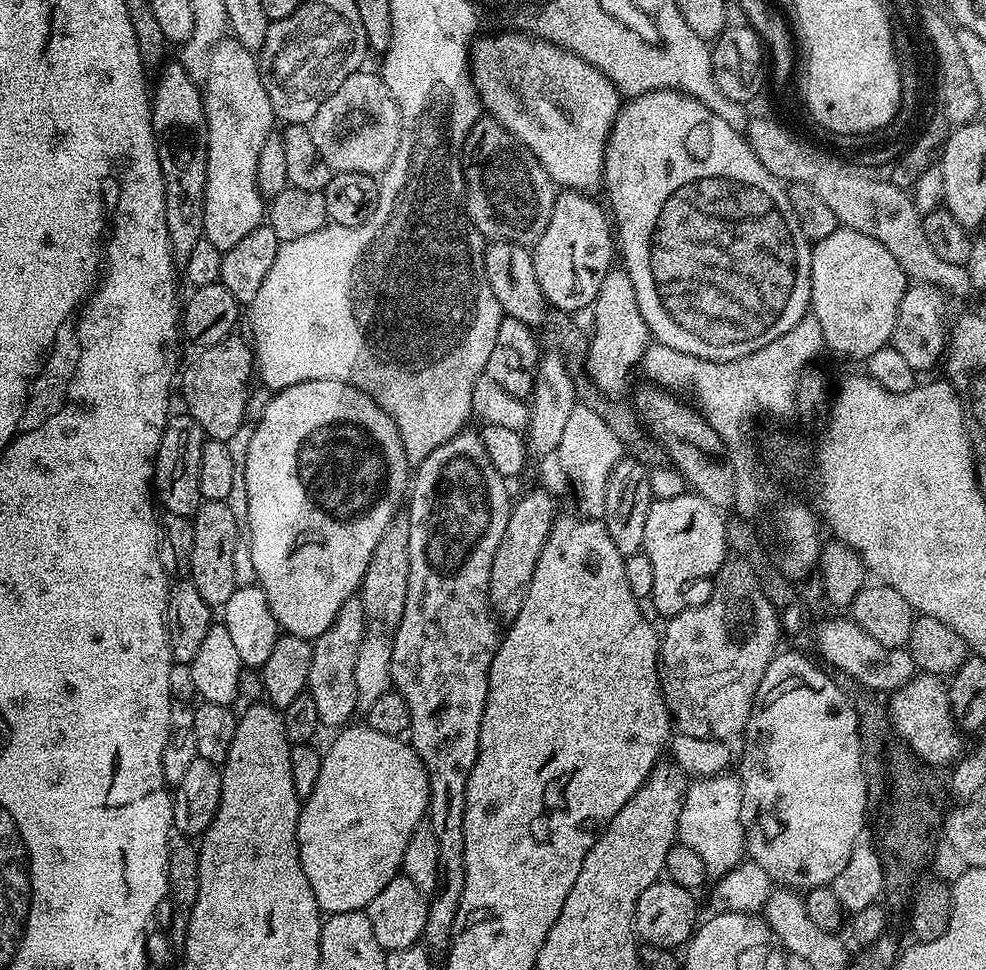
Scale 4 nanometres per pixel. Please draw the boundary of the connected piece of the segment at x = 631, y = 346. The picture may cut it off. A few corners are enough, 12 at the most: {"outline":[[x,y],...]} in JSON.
{"outline":[[627,269],[591,305],[588,376],[623,397],[650,343]]}

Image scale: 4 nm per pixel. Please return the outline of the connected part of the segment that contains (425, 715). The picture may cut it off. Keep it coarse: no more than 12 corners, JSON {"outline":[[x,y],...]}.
{"outline":[[480,432],[415,465],[391,687],[460,909],[466,782],[502,639],[490,566],[514,496]]}

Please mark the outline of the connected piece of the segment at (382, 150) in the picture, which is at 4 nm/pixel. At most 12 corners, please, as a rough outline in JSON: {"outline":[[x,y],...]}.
{"outline":[[350,74],[314,114],[333,172],[379,177],[400,137],[383,75]]}

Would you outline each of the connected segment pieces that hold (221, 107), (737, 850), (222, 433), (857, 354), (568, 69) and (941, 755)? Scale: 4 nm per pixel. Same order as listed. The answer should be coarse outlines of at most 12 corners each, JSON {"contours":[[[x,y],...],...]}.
{"contours":[[[221,38],[203,81],[204,239],[229,252],[266,220],[273,135],[257,57]],[[737,775],[691,781],[677,841],[717,880],[746,856]],[[233,334],[183,373],[187,415],[227,442],[246,423],[254,352]],[[838,226],[812,244],[810,312],[829,353],[889,347],[910,281]],[[473,39],[483,111],[561,189],[604,179],[622,107],[578,54]],[[917,674],[886,707],[925,765],[951,765],[965,737],[941,677]]]}

